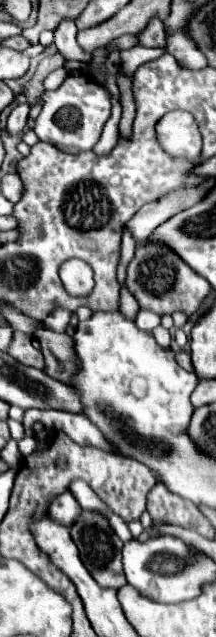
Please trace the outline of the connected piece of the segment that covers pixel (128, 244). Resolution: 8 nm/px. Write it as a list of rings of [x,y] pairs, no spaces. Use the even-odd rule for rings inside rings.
[[[124,228],[122,234],[120,260],[117,267],[117,281],[120,286],[125,285],[127,266],[134,257],[136,245],[137,243],[132,235],[130,235],[130,232]]]

